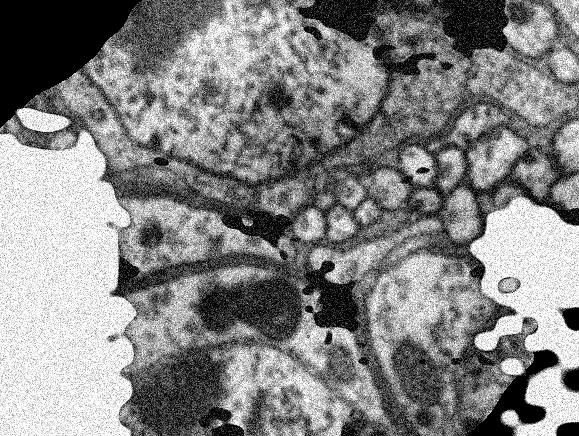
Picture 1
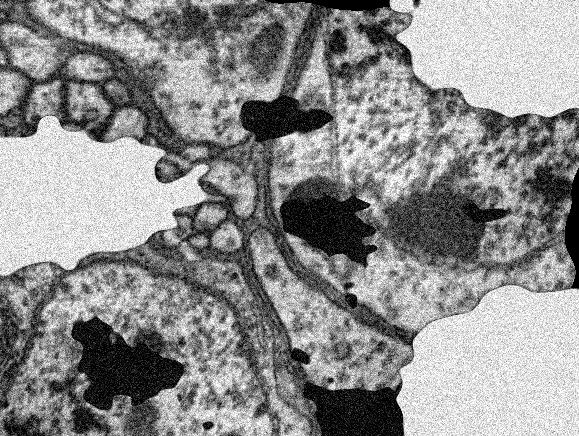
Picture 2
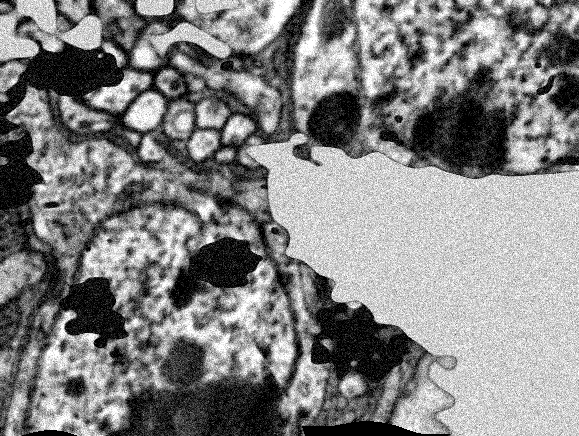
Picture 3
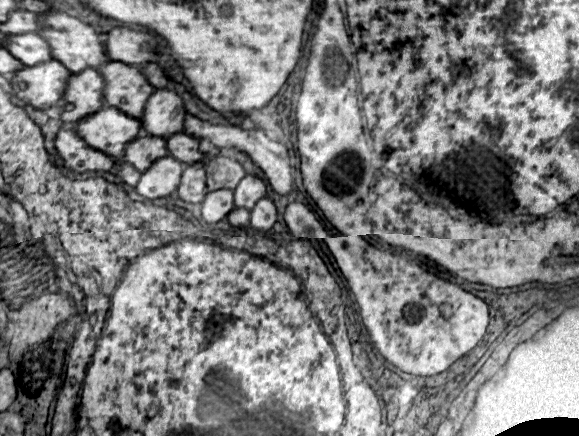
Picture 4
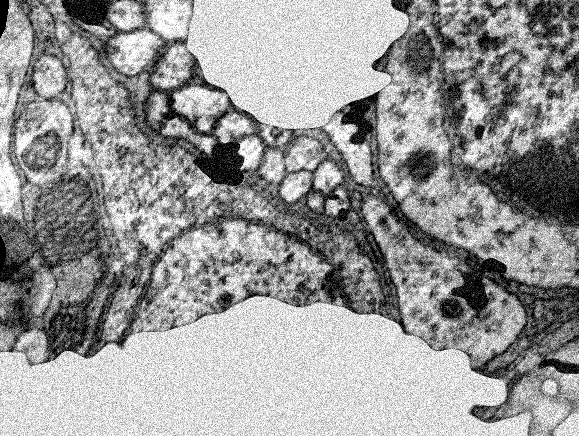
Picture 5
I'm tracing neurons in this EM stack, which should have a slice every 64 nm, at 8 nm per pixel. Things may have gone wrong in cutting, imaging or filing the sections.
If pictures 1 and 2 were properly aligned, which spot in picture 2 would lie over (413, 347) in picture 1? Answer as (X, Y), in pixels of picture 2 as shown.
(250, 78)

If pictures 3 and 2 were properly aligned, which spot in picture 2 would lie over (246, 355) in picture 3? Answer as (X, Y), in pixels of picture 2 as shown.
(204, 415)

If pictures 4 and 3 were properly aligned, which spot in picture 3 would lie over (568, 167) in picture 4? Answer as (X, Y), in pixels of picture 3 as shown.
(559, 127)

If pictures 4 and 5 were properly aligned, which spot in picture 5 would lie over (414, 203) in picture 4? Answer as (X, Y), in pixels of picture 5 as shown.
(489, 200)

